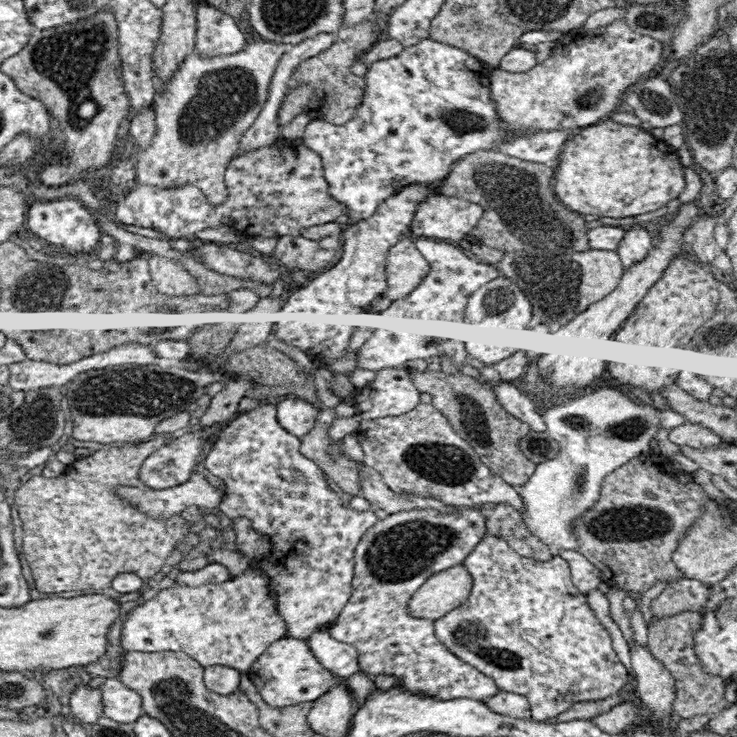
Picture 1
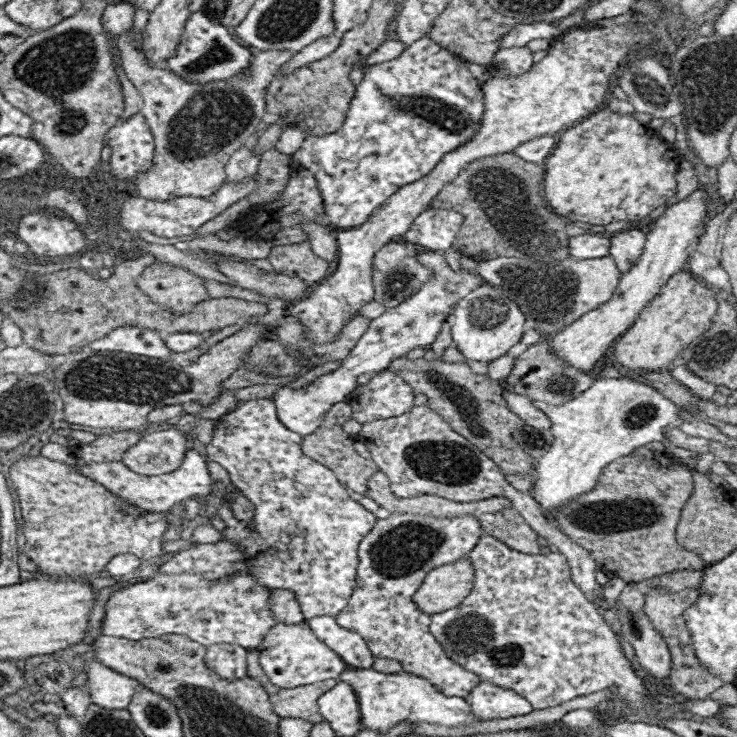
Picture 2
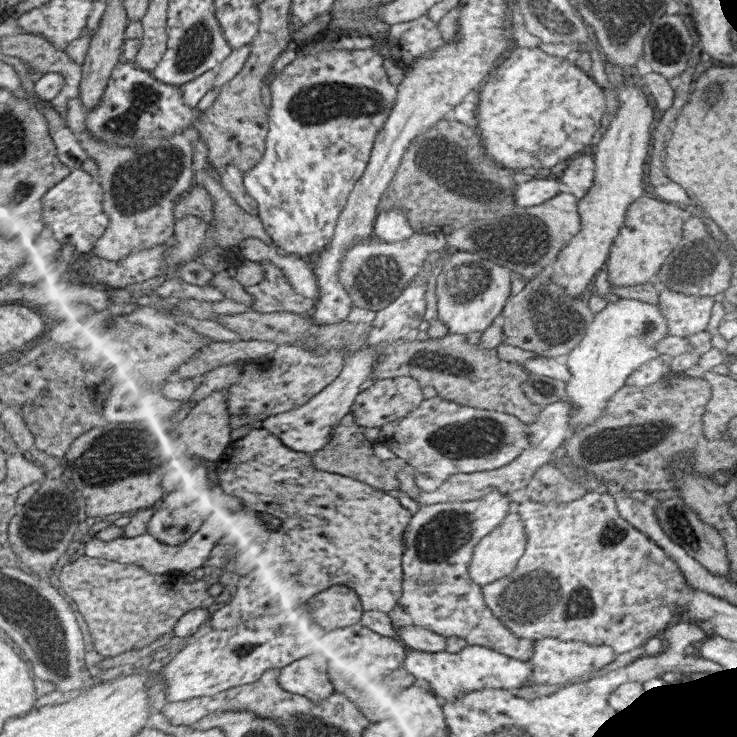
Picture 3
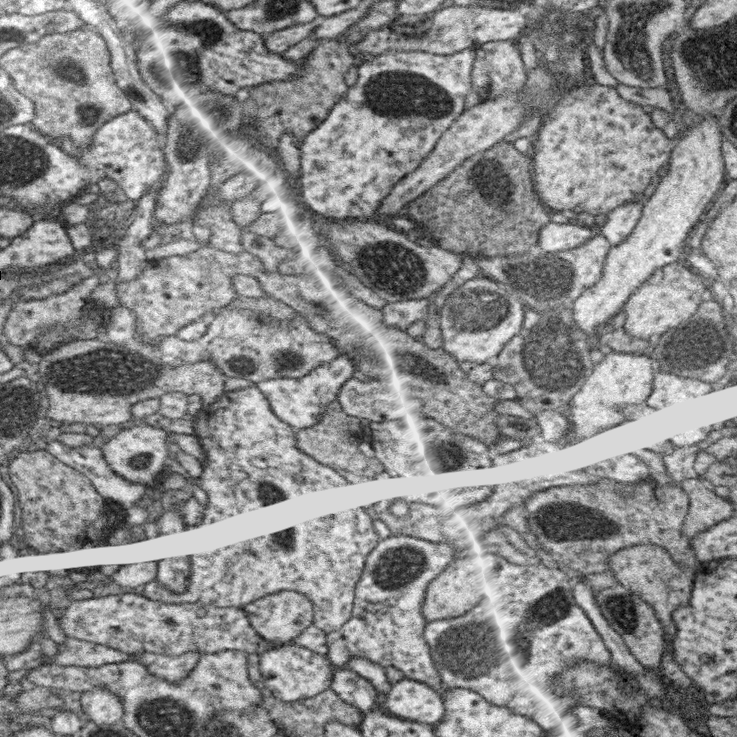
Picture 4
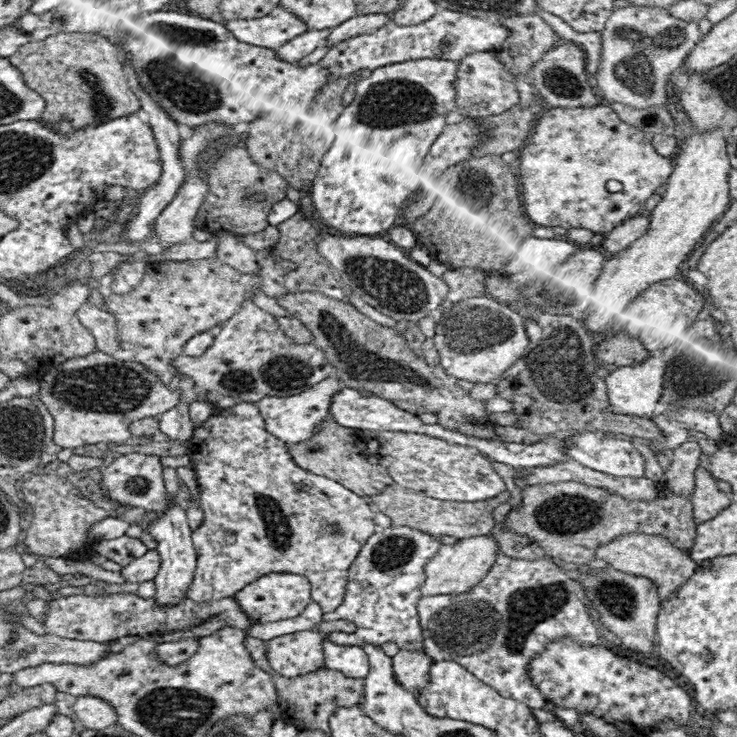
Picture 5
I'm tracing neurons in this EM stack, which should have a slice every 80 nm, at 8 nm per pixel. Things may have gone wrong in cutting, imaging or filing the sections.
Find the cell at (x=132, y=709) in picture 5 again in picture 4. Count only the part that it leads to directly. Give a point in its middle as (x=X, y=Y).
(x=167, y=716)

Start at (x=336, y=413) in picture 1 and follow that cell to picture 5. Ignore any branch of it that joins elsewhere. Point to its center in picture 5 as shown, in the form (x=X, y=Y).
(x=335, y=453)

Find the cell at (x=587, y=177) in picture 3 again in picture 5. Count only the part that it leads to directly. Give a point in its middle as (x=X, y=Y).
(x=631, y=229)

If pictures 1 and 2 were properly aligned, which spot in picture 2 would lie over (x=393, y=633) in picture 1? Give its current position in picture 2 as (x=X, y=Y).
(x=396, y=627)

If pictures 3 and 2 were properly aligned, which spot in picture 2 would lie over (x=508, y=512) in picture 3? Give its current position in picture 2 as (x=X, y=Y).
(x=464, y=546)

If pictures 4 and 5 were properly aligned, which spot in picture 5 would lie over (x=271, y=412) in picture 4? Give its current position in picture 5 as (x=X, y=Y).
(x=269, y=428)

